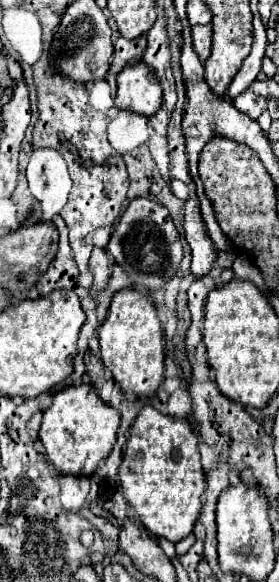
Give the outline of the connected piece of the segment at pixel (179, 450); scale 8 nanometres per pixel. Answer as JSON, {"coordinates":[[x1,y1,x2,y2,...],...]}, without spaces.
{"coordinates":[[150,405,142,407,130,433,120,465,124,497,148,531,178,543,194,529,202,509,204,471,200,465,198,437,186,419,174,419]]}

